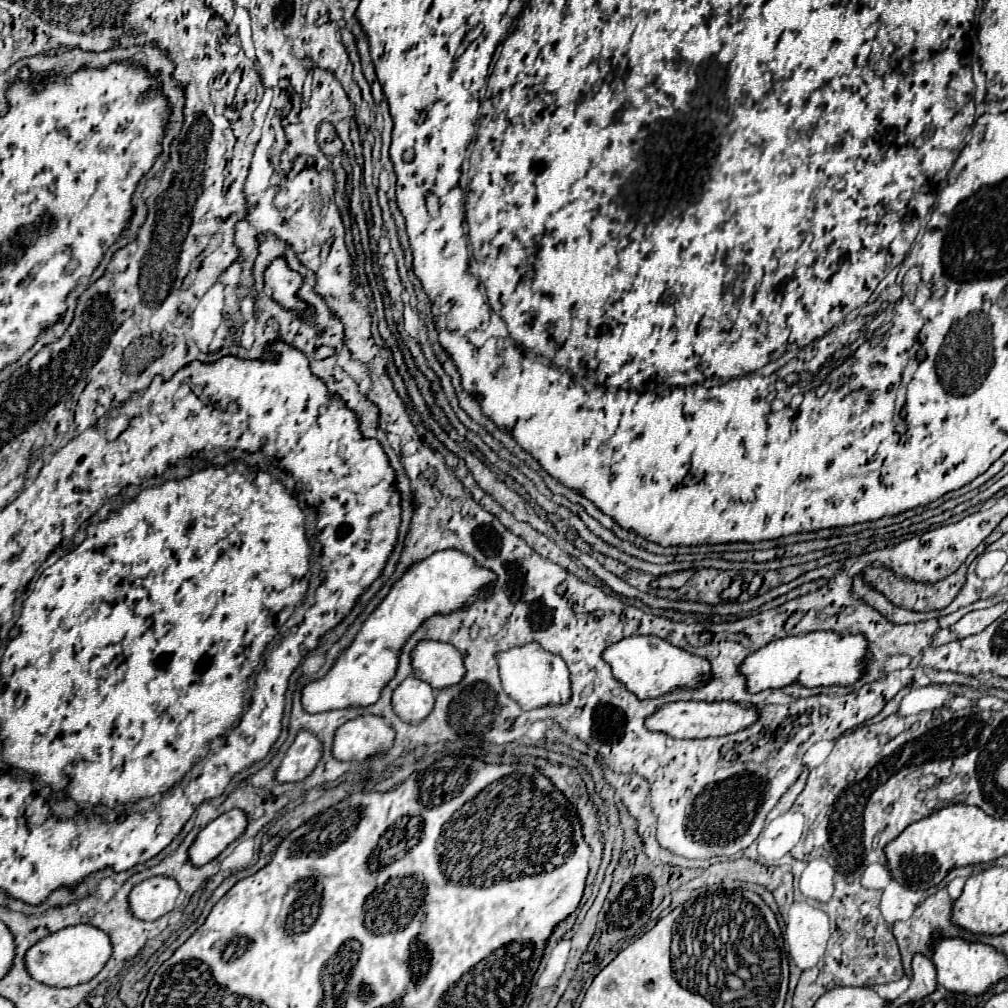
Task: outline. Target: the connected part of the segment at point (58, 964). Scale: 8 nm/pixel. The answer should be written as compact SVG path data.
M77 924L61 928L35 942L25 952L25 968L41 984L67 988L95 978L109 960L109 956L111 956L109 936L91 924Z

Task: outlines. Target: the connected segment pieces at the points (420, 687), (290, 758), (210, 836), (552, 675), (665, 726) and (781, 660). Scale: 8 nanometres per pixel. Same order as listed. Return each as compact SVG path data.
M407 676L393 690L393 696L391 696L393 712L401 720L411 724L421 722L421 718L425 718L429 710L433 710L433 702L435 702L433 688L415 676Z
M301 730L293 744L289 746L283 762L279 764L275 772L277 782L301 782L305 780L321 760L321 742L317 742L317 736Z
M229 810L209 822L189 848L189 860L193 866L203 866L217 858L231 842L235 842L247 828L243 810Z
M527 642L523 646L509 648L505 652L497 652L497 664L501 672L503 690L523 708L543 708L549 704L565 704L569 702L571 694L571 682L569 682L569 670L561 656L551 654L541 648L539 642Z
M667 702L645 720L647 730L665 732L671 738L709 738L739 732L757 720L755 708L743 708L735 702Z
M809 632L801 636L787 636L767 646L759 648L757 652L749 654L741 666L739 674L745 678L745 686L749 692L757 694L763 690L785 688L793 682L813 688L813 686L849 686L859 680L863 674L863 656L867 650L867 642L861 636L847 634L839 638L835 632Z

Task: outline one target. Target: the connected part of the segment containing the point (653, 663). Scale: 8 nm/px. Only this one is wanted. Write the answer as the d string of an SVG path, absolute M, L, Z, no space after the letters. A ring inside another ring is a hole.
M627 636L603 650L603 660L613 668L613 676L623 682L637 698L657 698L677 688L693 688L709 678L709 662L697 658L677 646L671 646L659 636Z

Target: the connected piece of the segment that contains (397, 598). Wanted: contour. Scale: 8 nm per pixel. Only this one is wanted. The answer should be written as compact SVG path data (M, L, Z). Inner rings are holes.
M459 550L433 552L431 556L427 556L419 562L413 562L405 570L405 574L391 586L389 594L379 602L379 606L369 614L369 618L363 622L361 630L357 632L355 640L339 654L339 658L331 666L331 670L323 678L307 682L303 686L303 690L301 690L303 708L309 714L317 714L317 712L337 710L337 708L345 708L345 706L369 706L369 704L377 702L381 690L385 688L385 682L389 682L389 678L393 678L393 670L397 670L397 654L401 652L405 638L409 638L409 634L413 634L413 630L417 630L417 626L421 626L421 622L425 622L425 618L431 618L433 614L449 614L449 610L457 610L457 608L473 602L473 598L477 598L477 594L479 594L479 588L493 582L493 578L495 578L495 574L491 570L477 566L473 562L473 558L469 558L467 554L461 554Z

